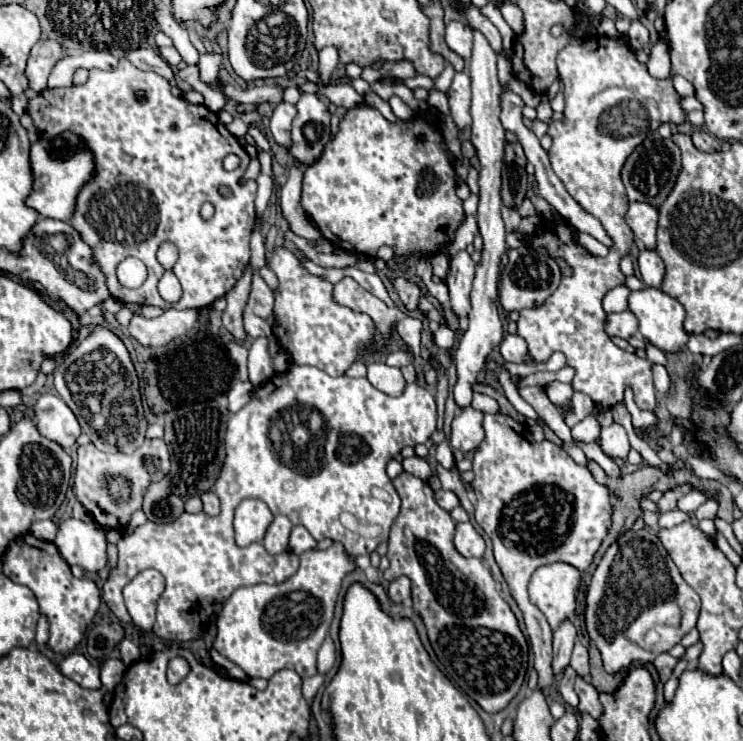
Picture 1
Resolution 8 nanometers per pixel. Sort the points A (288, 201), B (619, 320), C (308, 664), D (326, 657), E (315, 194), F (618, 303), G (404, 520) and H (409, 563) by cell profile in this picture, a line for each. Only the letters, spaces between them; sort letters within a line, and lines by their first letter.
A
B
C
D
E
F
G H

